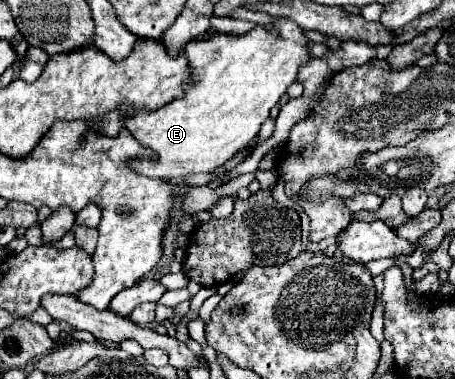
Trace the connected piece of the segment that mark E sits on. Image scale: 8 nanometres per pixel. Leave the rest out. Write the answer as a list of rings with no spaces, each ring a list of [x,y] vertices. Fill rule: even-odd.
[[[274,18],[272,24],[256,26],[254,30],[234,36],[234,34],[214,34],[208,40],[194,40],[186,46],[186,58],[190,68],[190,80],[184,84],[184,96],[172,100],[170,104],[152,110],[132,114],[126,108],[120,108],[120,114],[126,120],[126,128],[130,134],[146,148],[156,154],[156,162],[152,160],[134,160],[132,168],[138,174],[160,178],[160,180],[174,180],[186,178],[190,174],[200,172],[214,172],[224,166],[232,156],[244,150],[256,136],[262,122],[268,120],[270,110],[278,104],[278,100],[286,94],[288,86],[298,80],[298,70],[302,64],[312,60],[308,50],[308,38],[304,30],[292,22],[290,18]]]

